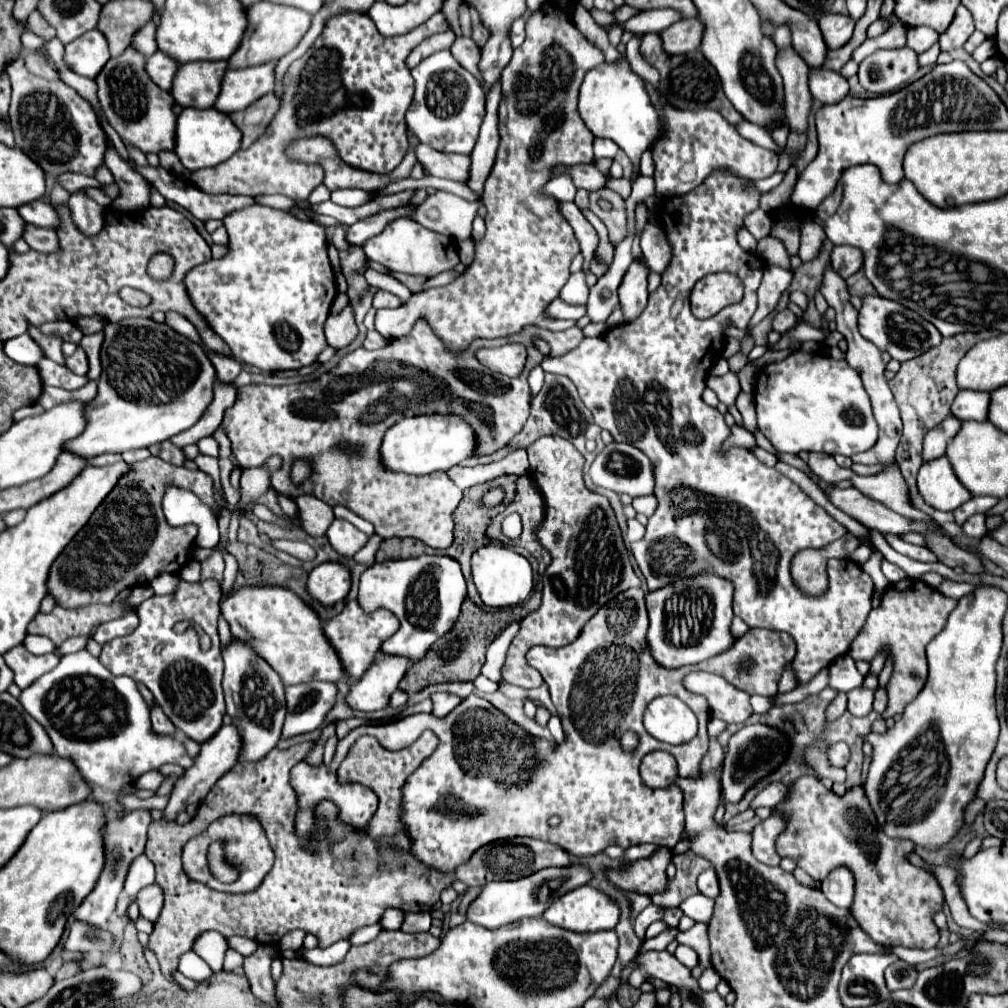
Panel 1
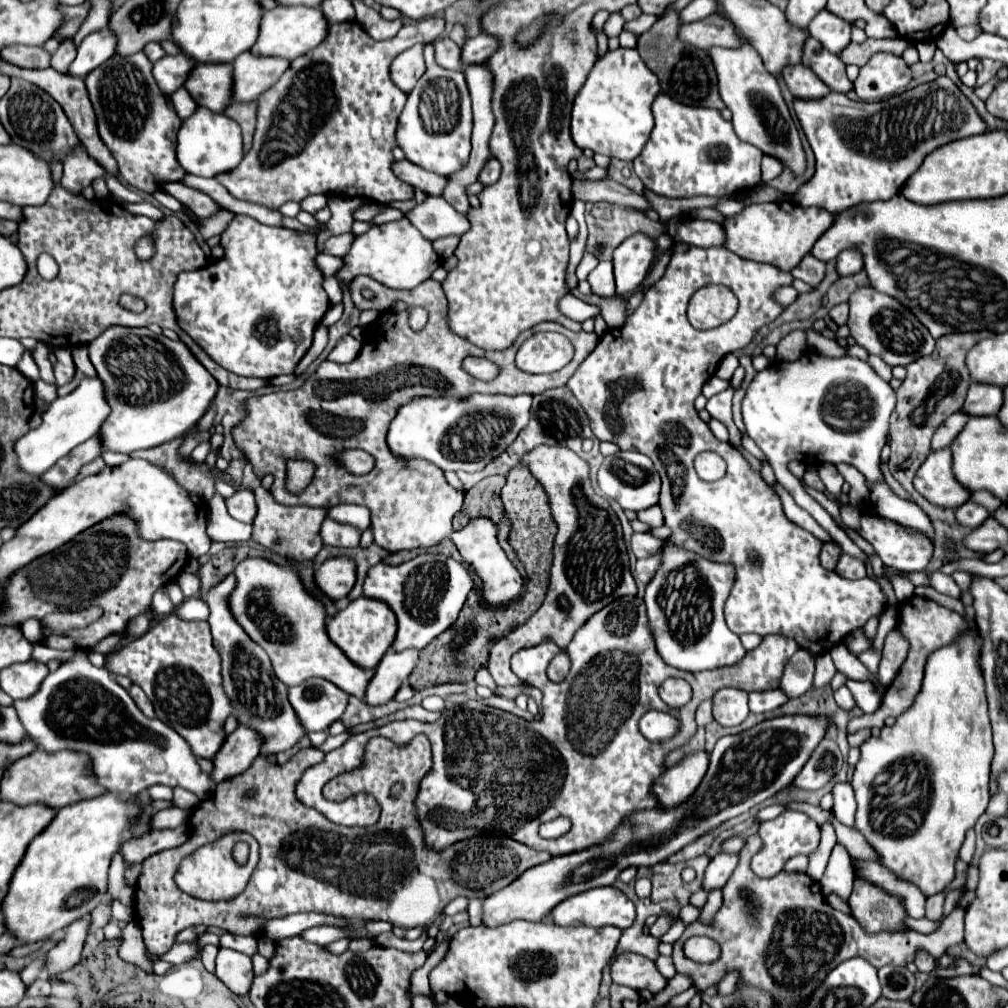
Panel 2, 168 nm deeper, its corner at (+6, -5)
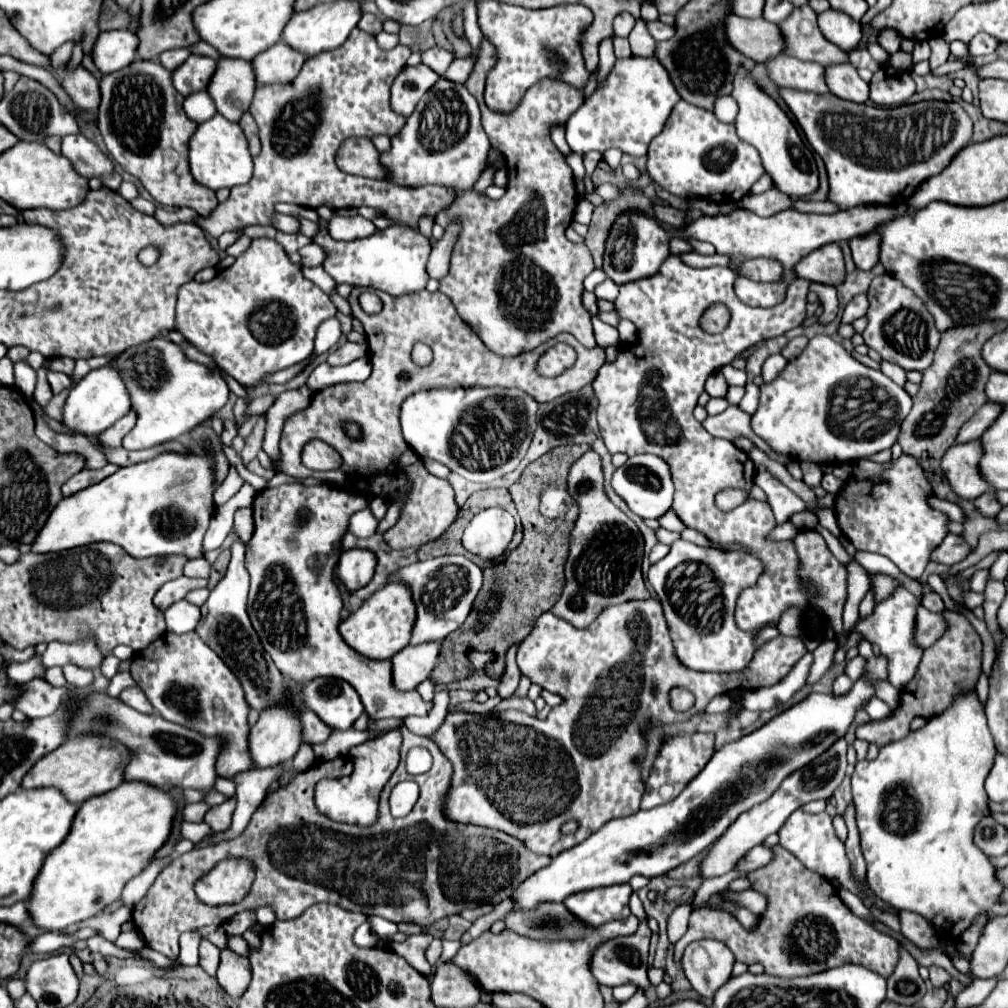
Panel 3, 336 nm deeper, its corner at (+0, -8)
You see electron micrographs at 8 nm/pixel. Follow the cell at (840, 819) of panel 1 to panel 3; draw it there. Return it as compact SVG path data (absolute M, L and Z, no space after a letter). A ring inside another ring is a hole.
M931 966L929 968L929 974L931 974L931 984L935 986L935 988L941 988L941 986L949 986L949 982L951 982L951 976L943 970L943 968L939 968L939 966Z

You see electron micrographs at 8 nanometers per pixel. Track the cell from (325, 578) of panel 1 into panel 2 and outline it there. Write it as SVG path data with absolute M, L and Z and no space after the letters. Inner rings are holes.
M347 557L327 559L315 569L315 585L331 599L347 597L355 585L355 563Z

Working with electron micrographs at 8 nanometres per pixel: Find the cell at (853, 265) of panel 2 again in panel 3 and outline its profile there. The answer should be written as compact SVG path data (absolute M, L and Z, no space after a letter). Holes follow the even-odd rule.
M877 232L857 236L857 238L853 238L849 242L855 266L859 270L871 270L877 264L877 260L879 260L879 244L881 244L881 238L879 238Z

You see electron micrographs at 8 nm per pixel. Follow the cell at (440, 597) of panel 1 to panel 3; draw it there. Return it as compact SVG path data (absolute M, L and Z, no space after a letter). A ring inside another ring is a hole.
M441 556L405 566L393 578L399 578L407 586L411 586L413 600L417 604L417 622L413 628L411 644L417 646L423 642L443 642L447 634L451 634L465 622L471 604L481 588L483 574L481 568L467 556Z

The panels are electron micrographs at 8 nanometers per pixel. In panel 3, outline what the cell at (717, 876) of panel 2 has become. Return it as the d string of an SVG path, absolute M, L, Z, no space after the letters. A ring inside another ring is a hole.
M755 846L755 848L739 862L737 870L743 872L743 874L749 874L749 872L761 868L761 866L767 866L767 864L773 860L773 856L775 856L773 848L769 848L769 846Z

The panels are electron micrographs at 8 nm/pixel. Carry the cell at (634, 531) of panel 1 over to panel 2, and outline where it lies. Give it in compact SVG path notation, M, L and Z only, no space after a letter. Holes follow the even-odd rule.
M633 533L631 537L631 549L635 553L635 557L647 557L655 551L659 551L661 541L649 533Z

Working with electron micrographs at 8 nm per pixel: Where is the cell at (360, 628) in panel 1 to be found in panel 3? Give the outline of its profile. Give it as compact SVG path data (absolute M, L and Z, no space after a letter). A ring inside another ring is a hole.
M391 580L383 588L379 588L371 598L367 598L357 612L345 618L339 624L339 632L343 640L359 654L371 660L389 660L409 644L413 624L415 624L415 602L411 598L411 590L407 588L405 582Z

